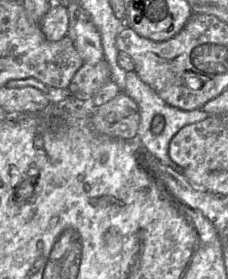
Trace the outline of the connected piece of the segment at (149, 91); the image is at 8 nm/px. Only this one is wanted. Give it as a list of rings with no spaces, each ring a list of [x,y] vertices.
[[[135,71],[126,73],[126,86],[122,92],[126,93],[138,104],[140,123],[137,138],[139,142],[163,164],[182,173],[180,166],[173,162],[169,157],[169,143],[181,128],[208,118],[210,114],[201,109],[186,111],[168,105],[149,85],[144,83],[138,77]]]

